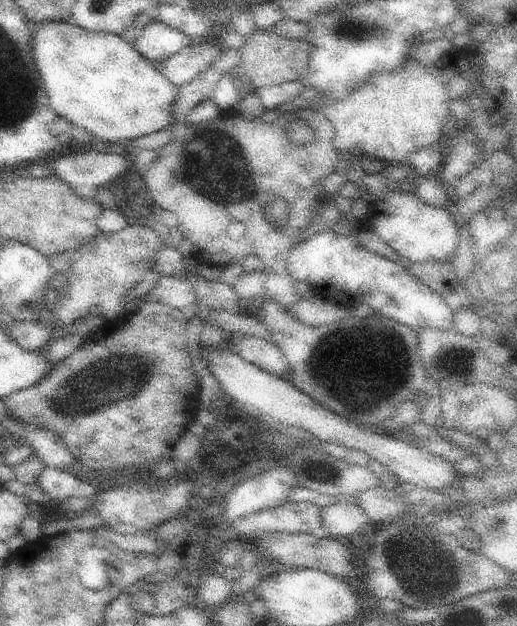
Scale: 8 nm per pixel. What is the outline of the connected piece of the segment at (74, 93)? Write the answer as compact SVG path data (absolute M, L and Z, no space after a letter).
M71 20L48 21L44 25L35 26L34 43L34 59L38 63L44 91L50 99L50 107L73 126L82 127L95 135L98 141L130 144L133 143L133 139L142 135L150 135L154 131L172 126L178 87L174 87L164 77L158 64L150 63L123 37L108 32L91 32Z

